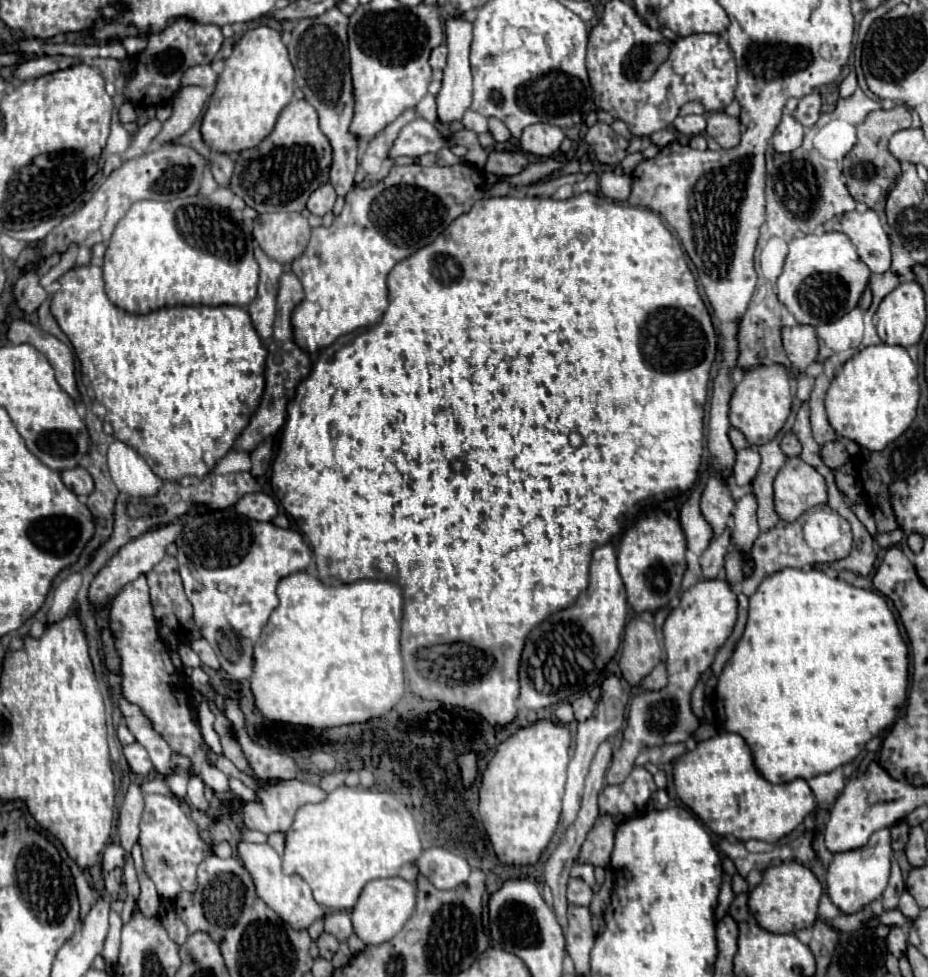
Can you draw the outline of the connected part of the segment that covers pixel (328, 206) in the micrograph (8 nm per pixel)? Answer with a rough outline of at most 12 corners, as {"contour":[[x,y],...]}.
{"contour":[[329,183],[311,193],[307,209],[323,217],[337,199]]}

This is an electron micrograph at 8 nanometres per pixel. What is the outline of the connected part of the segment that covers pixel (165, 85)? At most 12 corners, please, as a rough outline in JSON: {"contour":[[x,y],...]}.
{"contour":[[187,17],[149,35],[125,99],[143,107],[179,91],[185,69],[211,63],[219,25]]}

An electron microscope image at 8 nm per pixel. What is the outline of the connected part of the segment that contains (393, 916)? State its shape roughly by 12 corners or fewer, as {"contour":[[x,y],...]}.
{"contour":[[367,883],[351,913],[365,945],[393,939],[413,915],[417,885]]}

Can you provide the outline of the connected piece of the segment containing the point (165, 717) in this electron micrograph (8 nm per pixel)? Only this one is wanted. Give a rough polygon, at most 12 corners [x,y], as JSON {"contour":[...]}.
{"contour":[[147,579],[111,601],[123,695],[137,703],[205,785],[207,763],[189,685],[157,633]]}

